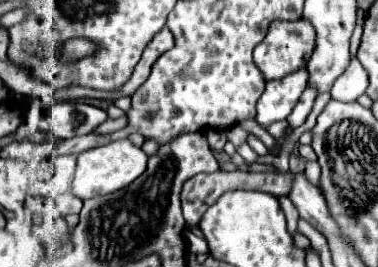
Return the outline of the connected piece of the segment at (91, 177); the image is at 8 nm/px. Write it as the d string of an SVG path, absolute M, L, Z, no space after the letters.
M116 140L106 146L98 146L84 154L78 154L76 172L72 178L72 194L78 196L80 200L112 194L128 186L130 182L134 182L146 170L146 162L148 162L148 156L142 152L142 148L134 146L130 140Z

